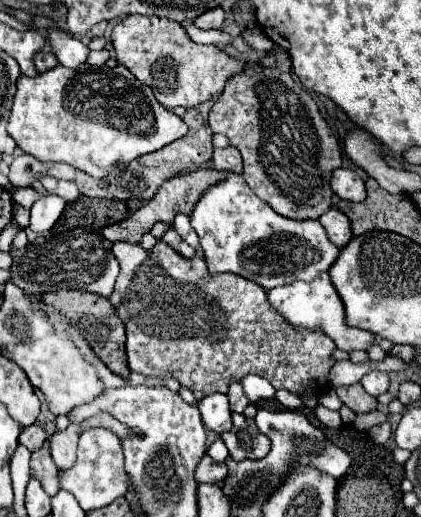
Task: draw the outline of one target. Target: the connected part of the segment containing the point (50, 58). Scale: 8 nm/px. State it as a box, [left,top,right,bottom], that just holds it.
[32,51,58,73]

